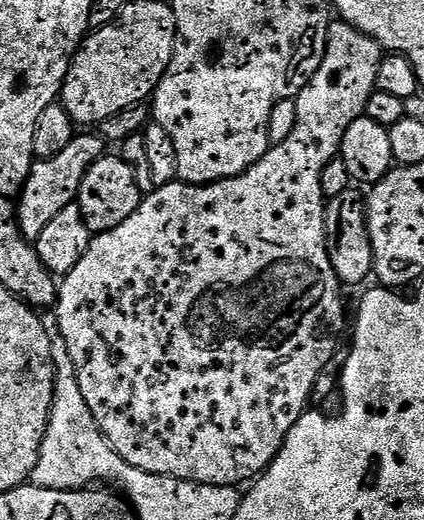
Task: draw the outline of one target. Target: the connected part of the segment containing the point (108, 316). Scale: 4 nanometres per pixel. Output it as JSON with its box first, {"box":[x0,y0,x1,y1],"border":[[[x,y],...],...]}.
{"box":[54,20,382,487],"border":[[[333,20],[328,27],[328,42],[326,43],[326,51],[324,52],[322,63],[318,67],[318,71],[310,79],[310,83],[306,83],[306,87],[294,98],[298,119],[294,123],[294,131],[290,131],[290,135],[285,141],[272,145],[268,153],[262,155],[262,159],[258,159],[258,163],[254,163],[254,167],[250,167],[237,177],[231,177],[225,181],[215,181],[213,185],[185,185],[183,181],[177,179],[171,181],[168,185],[153,188],[151,190],[153,193],[149,197],[147,194],[141,200],[140,206],[136,208],[134,215],[130,215],[130,219],[126,219],[126,223],[122,223],[105,233],[95,234],[90,247],[86,251],[86,255],[82,255],[82,260],[79,261],[78,267],[74,267],[74,271],[67,273],[59,282],[54,312],[58,315],[58,327],[62,327],[62,339],[66,339],[66,351],[70,351],[70,359],[74,359],[74,367],[78,375],[78,387],[82,391],[82,399],[86,399],[86,407],[90,407],[90,415],[94,415],[94,419],[98,423],[102,435],[110,443],[110,447],[114,451],[118,451],[118,455],[122,455],[122,459],[126,459],[126,463],[130,463],[130,467],[138,467],[142,471],[150,471],[154,475],[166,475],[174,479],[193,481],[196,485],[234,485],[240,487],[243,486],[243,481],[245,483],[251,482],[267,469],[271,461],[278,455],[280,448],[284,445],[286,435],[290,435],[290,427],[294,427],[294,423],[298,423],[298,419],[309,408],[308,400],[310,402],[313,400],[316,383],[320,380],[325,370],[327,370],[324,368],[331,363],[332,356],[336,353],[336,344],[339,343],[340,336],[344,333],[344,301],[340,298],[342,286],[339,279],[336,278],[334,267],[330,263],[326,227],[324,226],[326,198],[322,191],[322,171],[326,171],[326,167],[331,161],[337,160],[340,144],[346,135],[346,127],[350,127],[350,123],[354,123],[354,119],[364,116],[366,103],[370,99],[370,95],[377,90],[376,80],[378,79],[378,67],[381,60],[382,50],[380,45],[374,39],[370,39],[370,35],[358,31],[353,25],[348,25],[345,21]]]}

